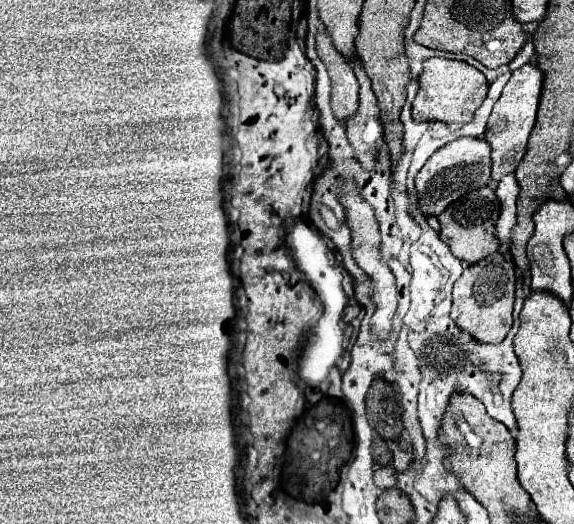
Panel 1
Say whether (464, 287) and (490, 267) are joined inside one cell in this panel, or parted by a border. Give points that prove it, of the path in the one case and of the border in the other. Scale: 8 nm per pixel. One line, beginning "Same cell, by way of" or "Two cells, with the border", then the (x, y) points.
Same cell, by way of (461, 285)

